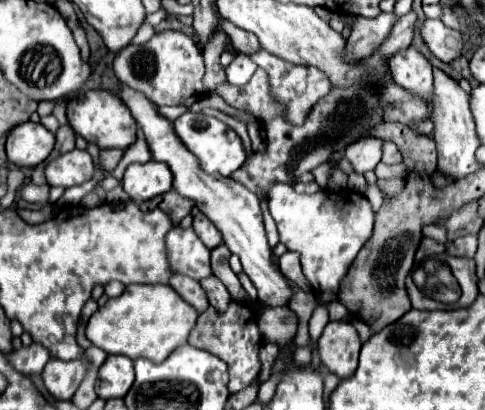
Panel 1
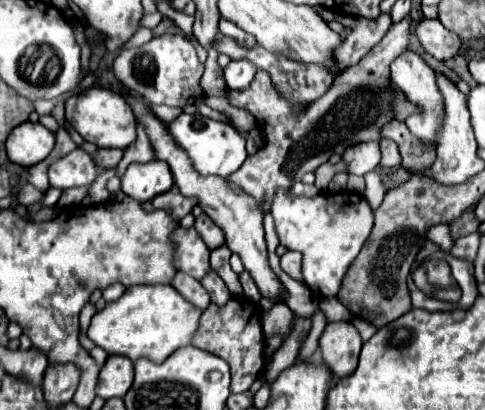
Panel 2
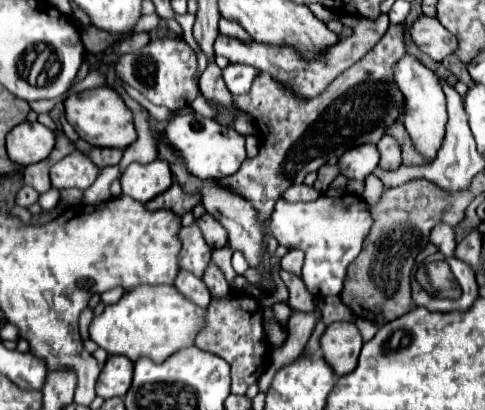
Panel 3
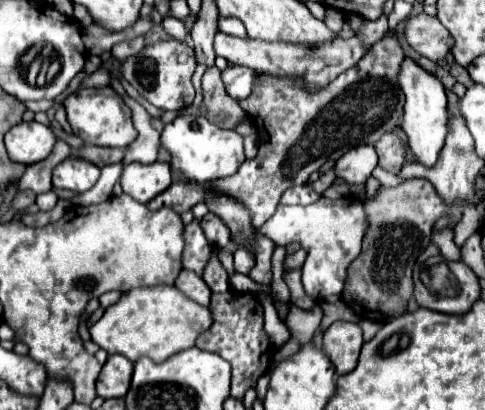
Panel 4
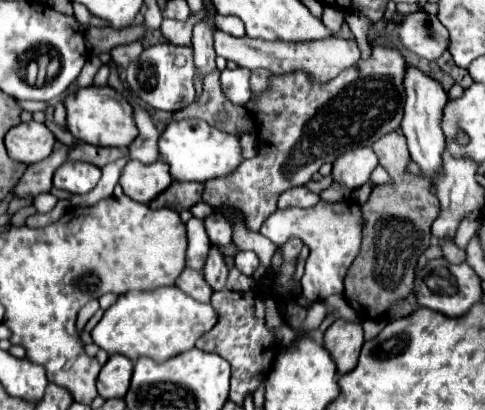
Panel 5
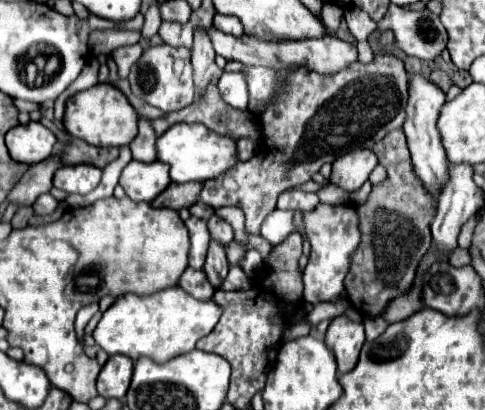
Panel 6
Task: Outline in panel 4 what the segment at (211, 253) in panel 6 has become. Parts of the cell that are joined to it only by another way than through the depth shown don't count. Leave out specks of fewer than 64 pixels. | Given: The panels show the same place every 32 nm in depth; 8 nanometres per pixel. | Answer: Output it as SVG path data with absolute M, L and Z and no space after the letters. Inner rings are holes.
M214 250L206 268L204 268L204 274L202 274L204 282L210 286L212 292L224 292L228 290L228 272L224 270L222 262L218 260L218 252Z

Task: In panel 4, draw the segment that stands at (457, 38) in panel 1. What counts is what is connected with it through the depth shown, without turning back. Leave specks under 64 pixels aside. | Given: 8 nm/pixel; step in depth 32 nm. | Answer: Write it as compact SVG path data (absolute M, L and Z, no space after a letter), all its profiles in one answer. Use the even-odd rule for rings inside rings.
M428 14L408 18L404 26L404 40L420 56L426 56L430 60L444 58L452 48L450 32L440 24L436 16Z

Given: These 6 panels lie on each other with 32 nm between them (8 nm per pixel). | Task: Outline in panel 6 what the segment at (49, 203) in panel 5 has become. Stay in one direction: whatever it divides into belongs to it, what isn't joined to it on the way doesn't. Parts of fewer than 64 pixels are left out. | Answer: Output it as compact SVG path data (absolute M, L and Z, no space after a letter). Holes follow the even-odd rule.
M42 194L36 202L34 202L34 214L36 216L50 216L52 212L56 212L56 208L60 206L60 202L56 198L52 198L50 194Z

